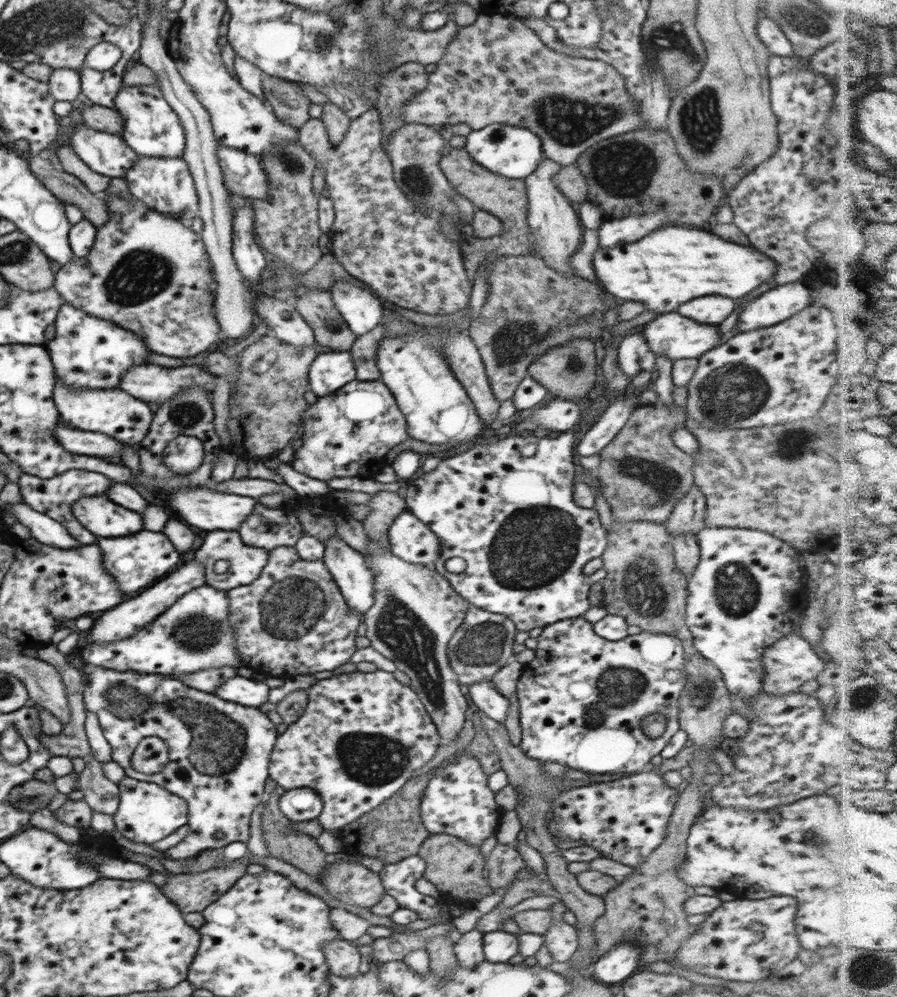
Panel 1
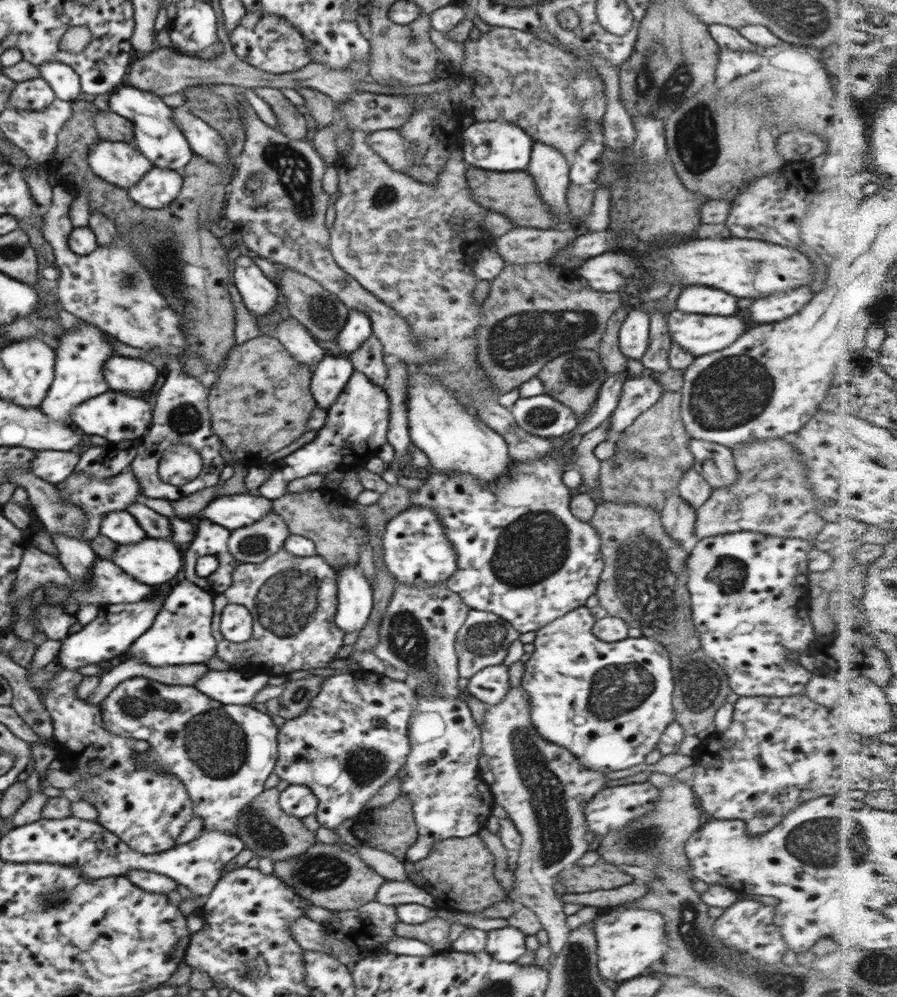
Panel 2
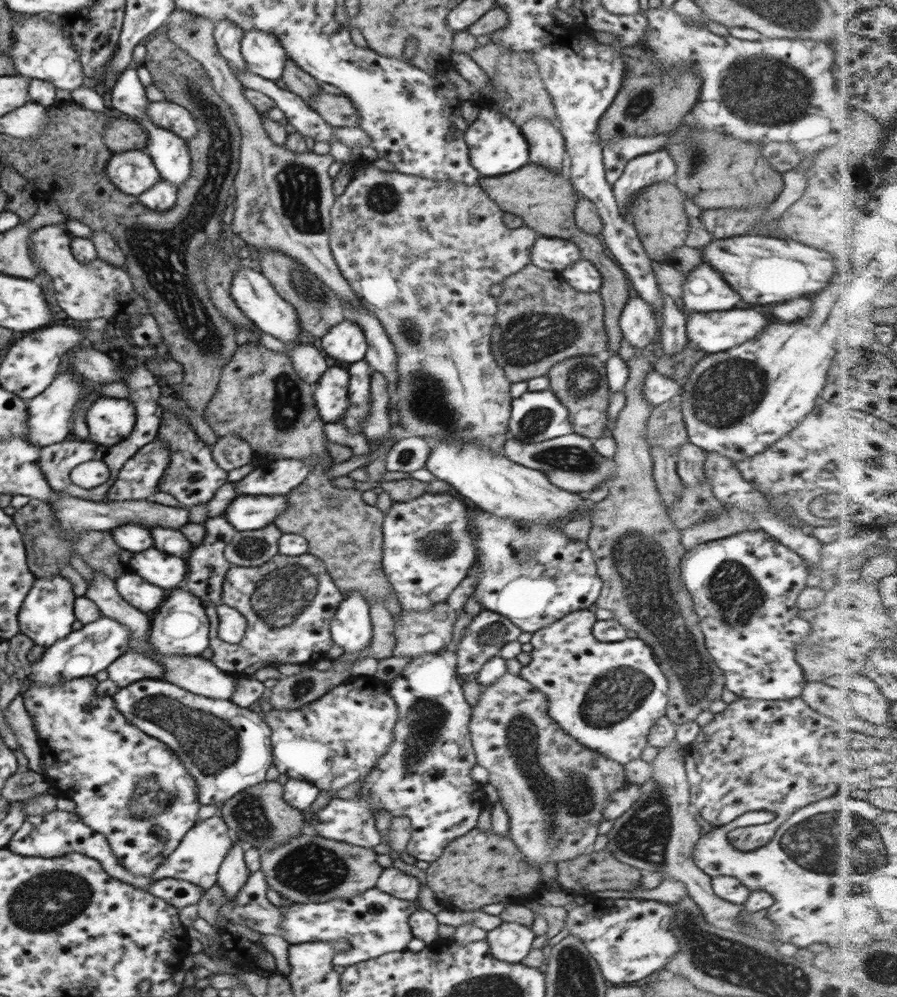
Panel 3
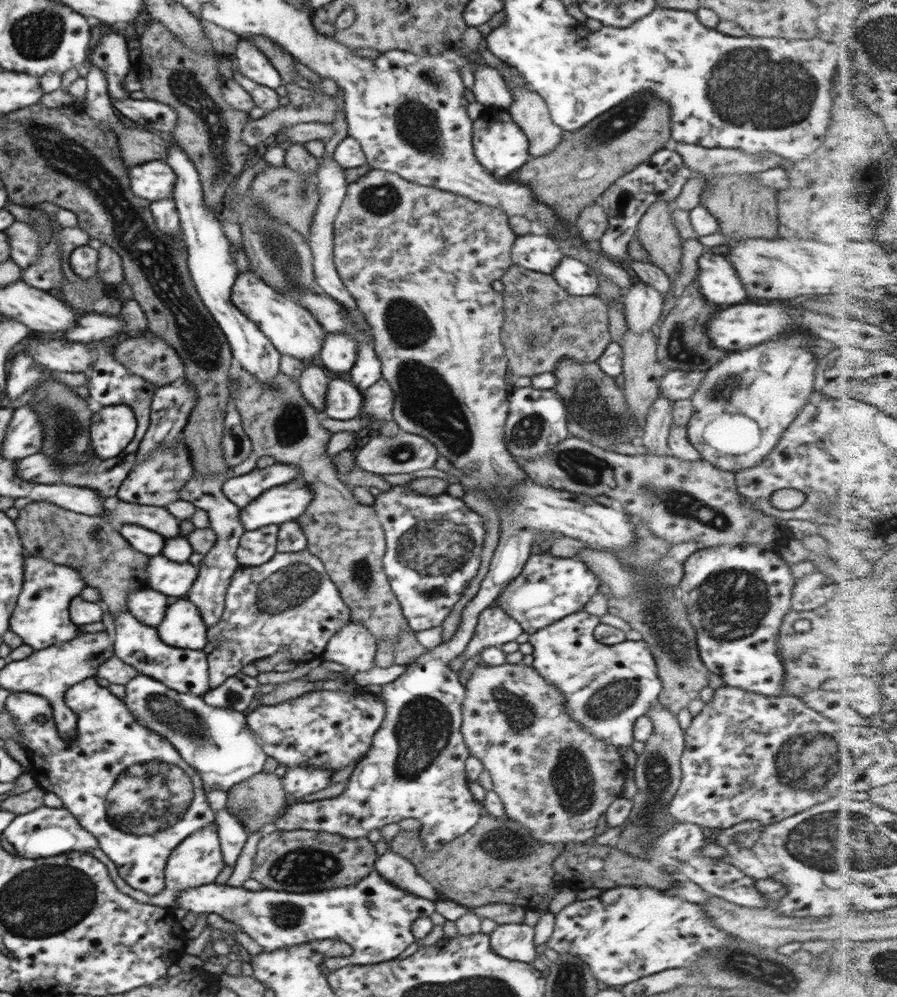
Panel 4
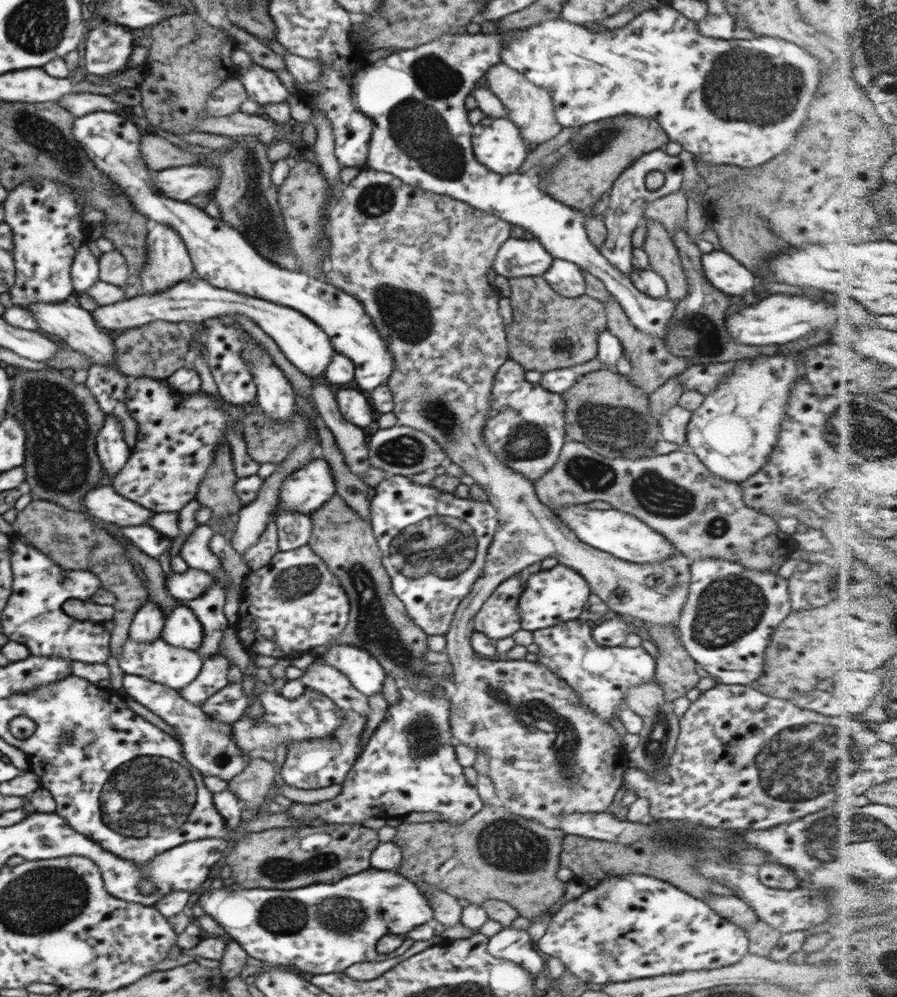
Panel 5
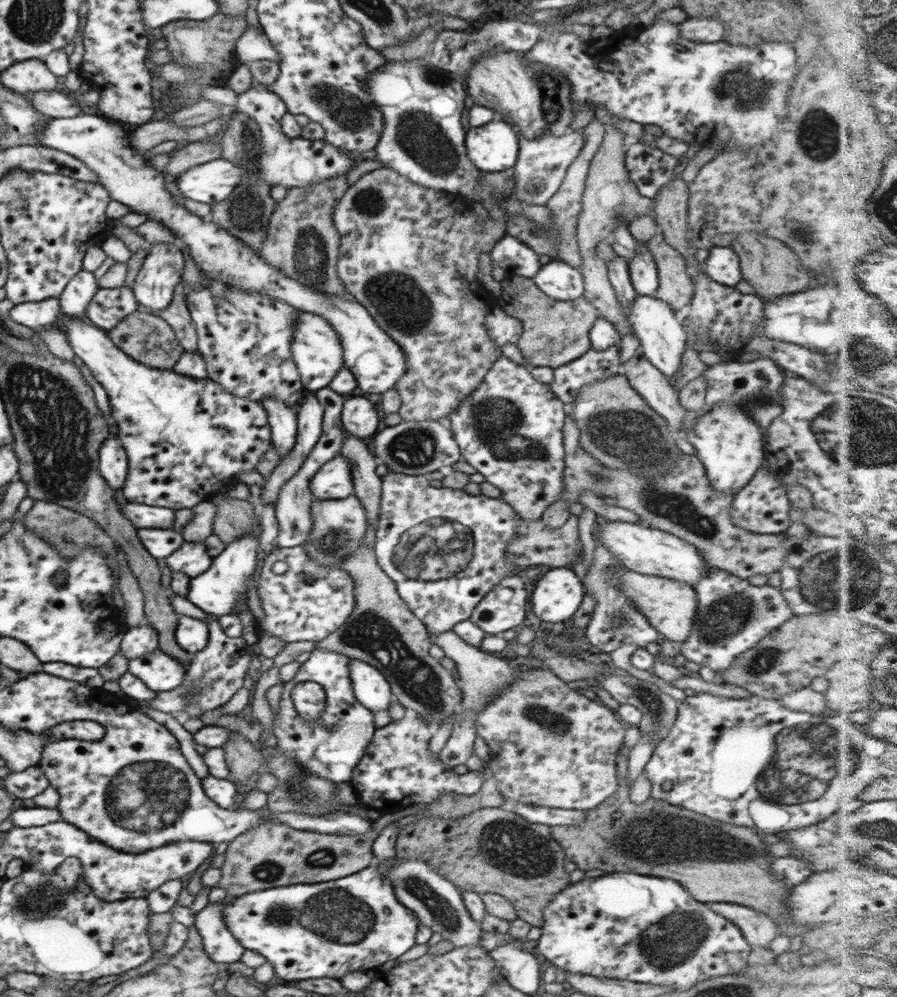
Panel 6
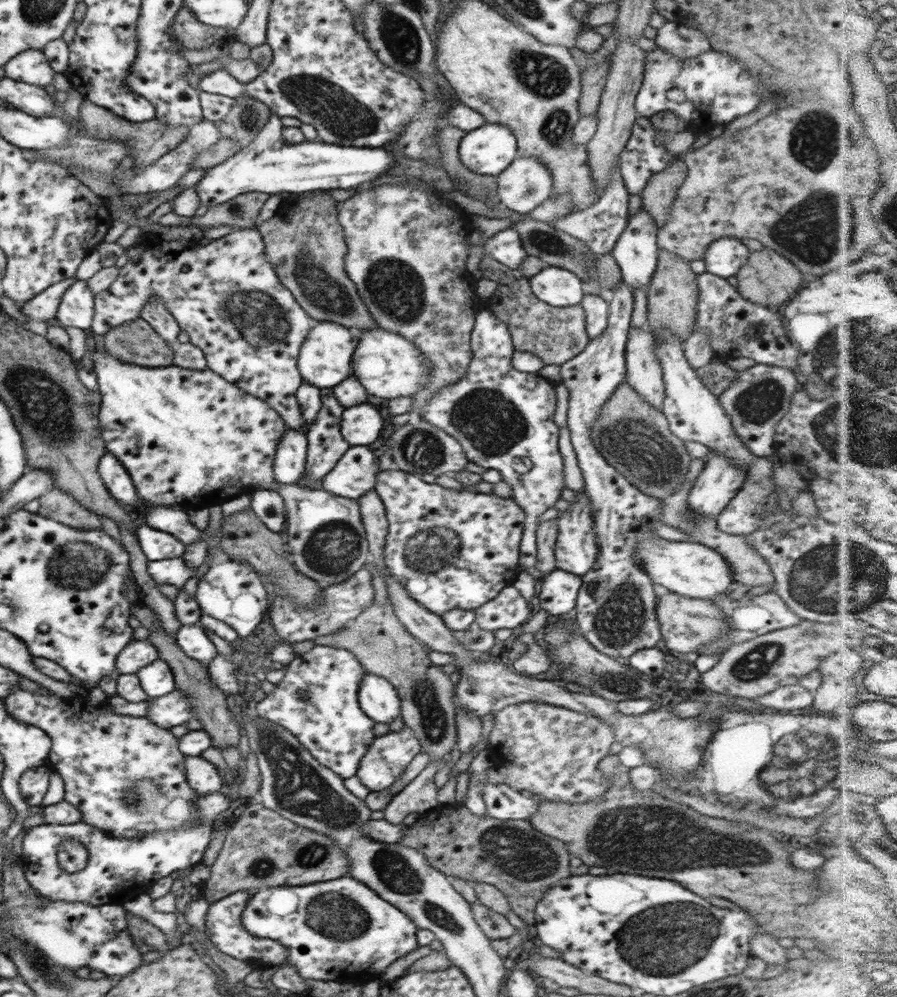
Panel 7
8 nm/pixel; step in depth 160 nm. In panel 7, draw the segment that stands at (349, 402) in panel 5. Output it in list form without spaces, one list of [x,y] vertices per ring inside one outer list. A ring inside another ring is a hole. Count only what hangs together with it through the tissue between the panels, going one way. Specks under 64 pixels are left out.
[[[357,404],[345,408],[341,416],[341,433],[351,446],[368,446],[376,442],[382,433],[384,420],[380,412],[370,404]]]

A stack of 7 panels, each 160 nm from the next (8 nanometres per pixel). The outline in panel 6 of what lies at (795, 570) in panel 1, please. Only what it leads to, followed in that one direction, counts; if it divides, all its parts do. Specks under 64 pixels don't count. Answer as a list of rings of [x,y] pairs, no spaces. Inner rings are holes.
[[[710,568],[693,588],[697,592],[698,608],[680,656],[682,660],[707,665],[716,672],[732,667],[738,656],[752,650],[794,615],[780,588],[752,586],[748,580],[720,568]]]

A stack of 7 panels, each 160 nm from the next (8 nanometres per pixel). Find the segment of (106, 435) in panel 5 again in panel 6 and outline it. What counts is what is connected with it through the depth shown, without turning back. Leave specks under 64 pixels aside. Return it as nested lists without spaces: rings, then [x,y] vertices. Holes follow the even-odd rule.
[[[117,437],[107,438],[99,450],[100,474],[117,493],[126,482],[128,463],[125,448]]]

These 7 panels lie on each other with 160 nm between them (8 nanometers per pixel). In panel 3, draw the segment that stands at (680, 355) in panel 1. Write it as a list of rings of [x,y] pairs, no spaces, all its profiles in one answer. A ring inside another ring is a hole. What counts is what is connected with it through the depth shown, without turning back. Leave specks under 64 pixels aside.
[[[730,310],[730,312],[688,312],[686,332],[688,341],[706,354],[724,352],[758,336],[766,326],[766,316],[756,310]]]

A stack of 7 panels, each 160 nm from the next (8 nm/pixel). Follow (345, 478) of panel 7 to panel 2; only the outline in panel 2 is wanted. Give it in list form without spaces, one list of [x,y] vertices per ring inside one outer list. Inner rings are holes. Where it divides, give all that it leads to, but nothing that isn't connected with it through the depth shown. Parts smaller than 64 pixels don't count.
[[[225,495],[204,506],[199,519],[209,520],[232,531],[262,520],[270,511],[273,511],[272,502],[262,495]]]

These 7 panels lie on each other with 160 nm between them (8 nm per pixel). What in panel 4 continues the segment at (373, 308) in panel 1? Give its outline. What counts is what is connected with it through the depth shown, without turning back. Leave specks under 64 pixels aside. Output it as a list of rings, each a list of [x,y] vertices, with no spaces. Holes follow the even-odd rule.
[[[328,332],[321,351],[319,361],[332,372],[349,372],[354,366],[358,354],[356,341],[345,332]]]

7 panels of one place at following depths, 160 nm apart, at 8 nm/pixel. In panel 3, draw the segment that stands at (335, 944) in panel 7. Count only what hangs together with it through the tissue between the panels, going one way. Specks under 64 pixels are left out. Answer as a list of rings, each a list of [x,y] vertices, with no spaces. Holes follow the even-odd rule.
[[[165,878],[156,882],[148,881],[148,886],[148,892],[174,905],[179,910],[190,904],[192,906],[198,904],[205,893],[204,889],[191,882],[174,878]],[[377,886],[349,899],[332,899],[321,903],[297,903],[285,899],[286,906],[278,907],[283,916],[281,936],[290,945],[322,941],[332,943],[338,939],[346,941],[349,948],[336,955],[338,966],[349,967],[378,958],[390,952],[406,950],[413,934],[408,919],[420,906],[418,899],[402,900],[382,892]]]

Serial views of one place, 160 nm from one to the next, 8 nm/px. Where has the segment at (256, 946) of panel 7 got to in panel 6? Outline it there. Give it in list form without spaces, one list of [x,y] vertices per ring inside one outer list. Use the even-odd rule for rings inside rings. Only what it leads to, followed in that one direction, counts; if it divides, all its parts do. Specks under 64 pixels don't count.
[[[227,897],[223,901],[208,903],[195,914],[194,925],[202,937],[203,949],[215,963],[238,962],[245,951],[224,920],[223,908],[229,901]]]

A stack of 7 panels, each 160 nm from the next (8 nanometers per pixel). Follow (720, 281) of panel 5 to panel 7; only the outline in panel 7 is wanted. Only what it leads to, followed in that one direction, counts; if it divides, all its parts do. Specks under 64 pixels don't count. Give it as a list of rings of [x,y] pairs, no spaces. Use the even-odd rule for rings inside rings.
[[[724,236],[710,243],[703,261],[708,272],[726,279],[736,276],[746,262],[752,261],[751,254],[738,237]]]

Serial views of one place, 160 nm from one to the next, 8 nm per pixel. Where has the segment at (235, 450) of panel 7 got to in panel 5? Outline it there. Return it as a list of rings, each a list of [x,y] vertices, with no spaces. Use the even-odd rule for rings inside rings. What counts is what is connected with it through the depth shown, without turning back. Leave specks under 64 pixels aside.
[[[74,300],[63,303],[30,303],[20,305],[34,313],[38,331],[56,334],[68,344],[72,350],[80,352],[82,358],[91,360],[92,364],[101,364],[112,369],[115,368],[115,344],[106,330],[102,330],[93,319],[92,313],[74,303]],[[128,377],[129,380],[125,397],[125,407],[131,418],[138,422],[135,449],[131,449],[130,458],[122,467],[120,473],[114,476],[109,483],[114,490],[126,497],[127,500],[140,504],[154,513],[176,512],[183,506],[196,499],[198,487],[203,482],[207,469],[213,463],[215,451],[221,440],[227,436],[229,422],[235,420],[242,429],[243,418],[247,415],[243,405],[233,405],[226,401],[220,401],[200,390],[189,395],[181,395],[164,379],[150,377]]]

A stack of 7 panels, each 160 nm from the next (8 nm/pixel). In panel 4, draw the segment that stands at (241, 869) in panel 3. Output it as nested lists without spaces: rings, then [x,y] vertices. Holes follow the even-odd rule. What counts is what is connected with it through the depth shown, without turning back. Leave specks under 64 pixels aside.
[[[226,807],[215,813],[215,823],[225,866],[232,867],[240,856],[250,832]]]

